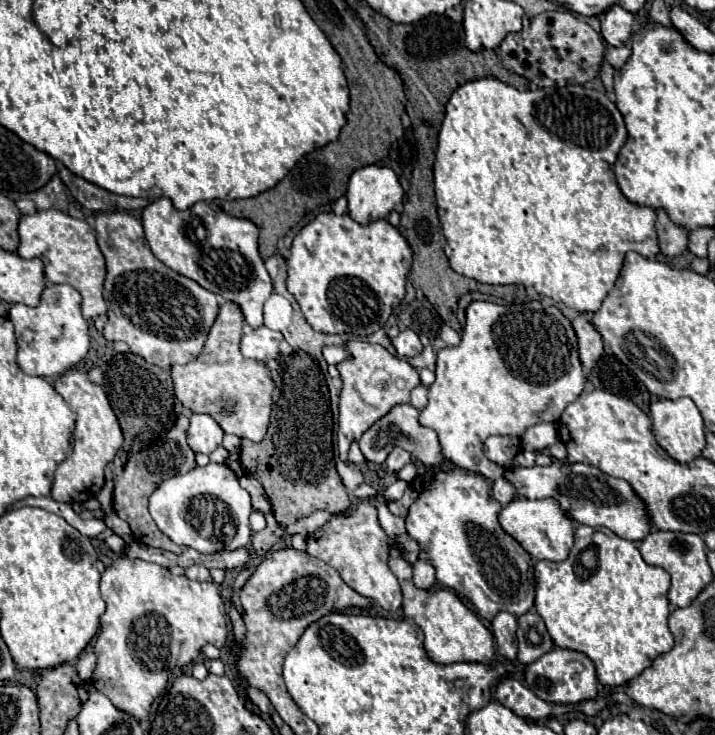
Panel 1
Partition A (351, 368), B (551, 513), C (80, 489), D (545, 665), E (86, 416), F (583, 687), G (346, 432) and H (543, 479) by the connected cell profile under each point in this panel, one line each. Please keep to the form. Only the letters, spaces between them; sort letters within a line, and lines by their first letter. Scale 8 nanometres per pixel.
A G
B
C E
D F
H

